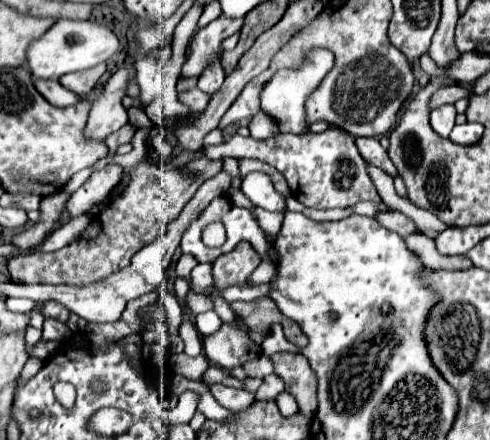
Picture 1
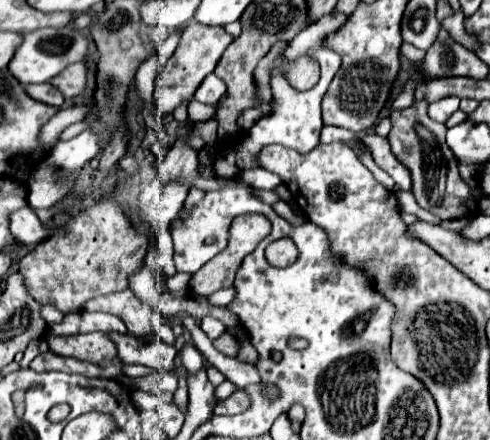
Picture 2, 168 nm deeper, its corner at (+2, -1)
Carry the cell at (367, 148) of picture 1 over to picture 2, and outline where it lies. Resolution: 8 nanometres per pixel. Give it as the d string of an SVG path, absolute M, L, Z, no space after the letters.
M369 132L363 136L363 140L367 142L367 146L371 148L371 154L373 154L373 160L375 164L385 170L394 182L397 182L402 190L411 190L411 174L409 174L409 168L403 166L395 154L391 152L391 146L389 146L389 140L375 134L375 132Z

